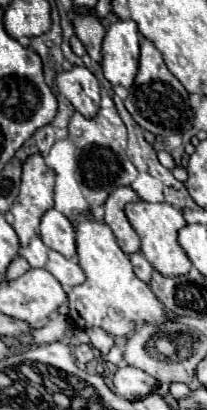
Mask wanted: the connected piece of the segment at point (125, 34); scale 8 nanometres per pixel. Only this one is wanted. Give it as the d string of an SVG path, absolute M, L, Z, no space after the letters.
M132 19L114 21L102 41L102 73L112 85L132 87L140 57L138 27Z

